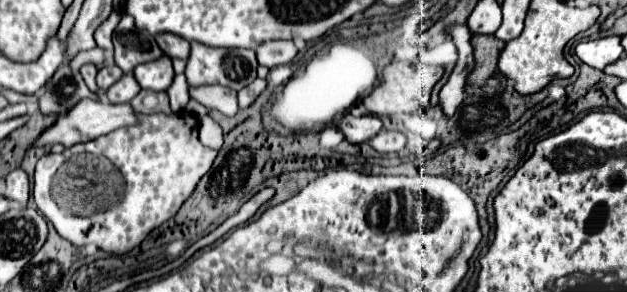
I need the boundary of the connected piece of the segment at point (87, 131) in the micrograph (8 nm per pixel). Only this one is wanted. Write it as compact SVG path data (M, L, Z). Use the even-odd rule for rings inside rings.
M85 100L85 102L79 102L69 114L65 114L65 118L57 118L55 126L51 126L49 130L45 130L41 134L41 138L37 140L35 146L47 146L47 144L63 144L63 146L75 146L75 144L81 144L81 142L89 142L89 140L95 140L103 134L109 134L117 128L127 128L127 126L135 126L139 120L137 120L137 114L133 110L131 104L109 104L109 102L99 102L99 100Z

